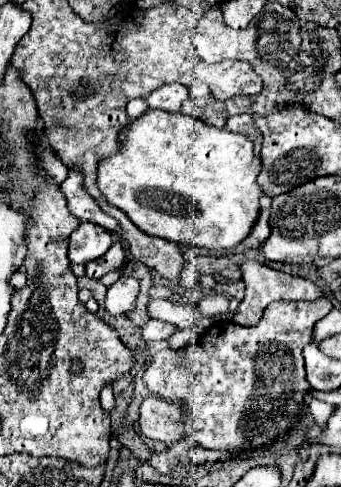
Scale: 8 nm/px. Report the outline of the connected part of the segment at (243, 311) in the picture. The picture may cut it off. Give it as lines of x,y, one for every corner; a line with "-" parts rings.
248,259
242,263
242,279
246,283
246,297
242,299
236,315
234,315
234,323
242,325
242,327
252,327
260,321
264,309
268,307
268,303
276,301
276,299
306,299
306,301
316,301
320,297
324,297
324,289
318,287
316,283
302,279
300,275
288,275
282,273
278,269
272,269
260,261

